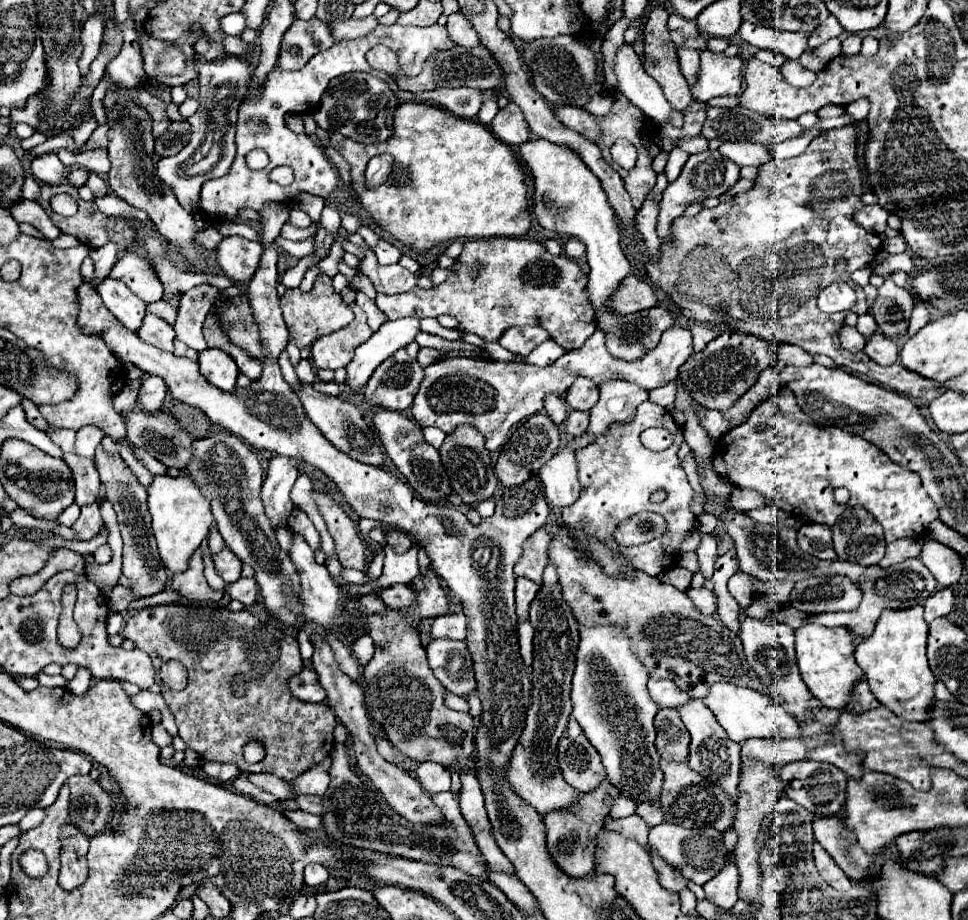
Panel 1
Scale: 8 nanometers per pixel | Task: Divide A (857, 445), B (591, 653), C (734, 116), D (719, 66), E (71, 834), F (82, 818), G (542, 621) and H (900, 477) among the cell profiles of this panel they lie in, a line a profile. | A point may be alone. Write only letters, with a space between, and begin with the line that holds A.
A H
B
C
D
E
F
G

